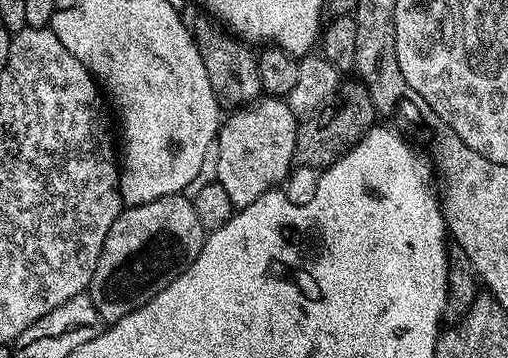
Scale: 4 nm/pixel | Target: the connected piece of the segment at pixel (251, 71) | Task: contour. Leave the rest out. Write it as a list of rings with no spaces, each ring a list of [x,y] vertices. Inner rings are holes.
[[[208,16],[198,19],[192,24],[194,41],[200,58],[203,59],[204,70],[208,71],[208,82],[216,95],[219,107],[224,110],[236,110],[241,106],[253,103],[261,97],[258,58],[255,51],[243,40],[223,28],[216,20]]]

